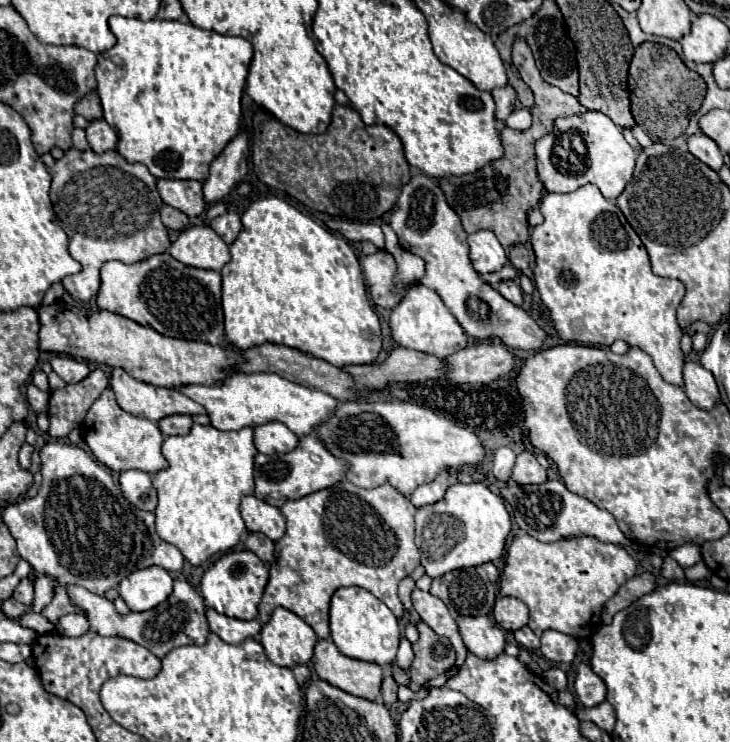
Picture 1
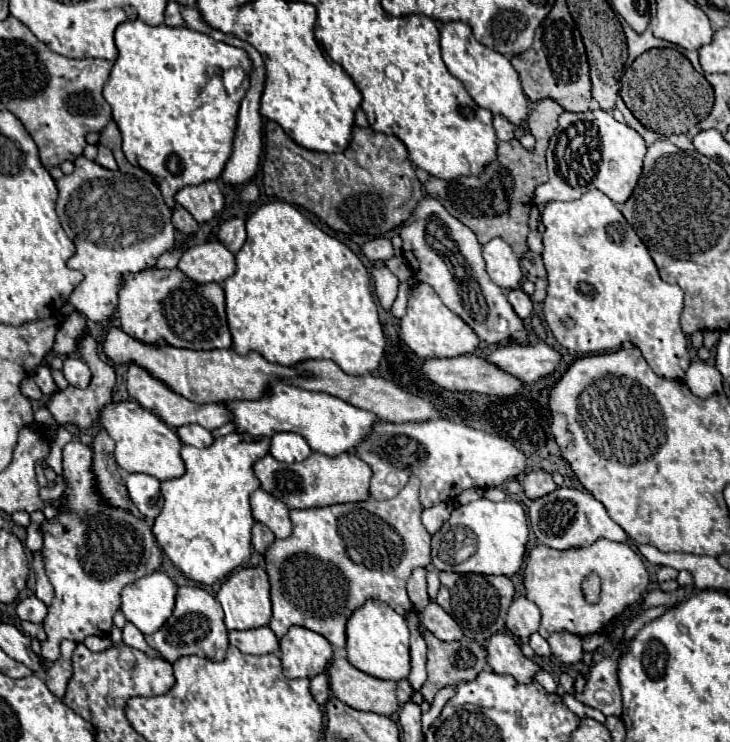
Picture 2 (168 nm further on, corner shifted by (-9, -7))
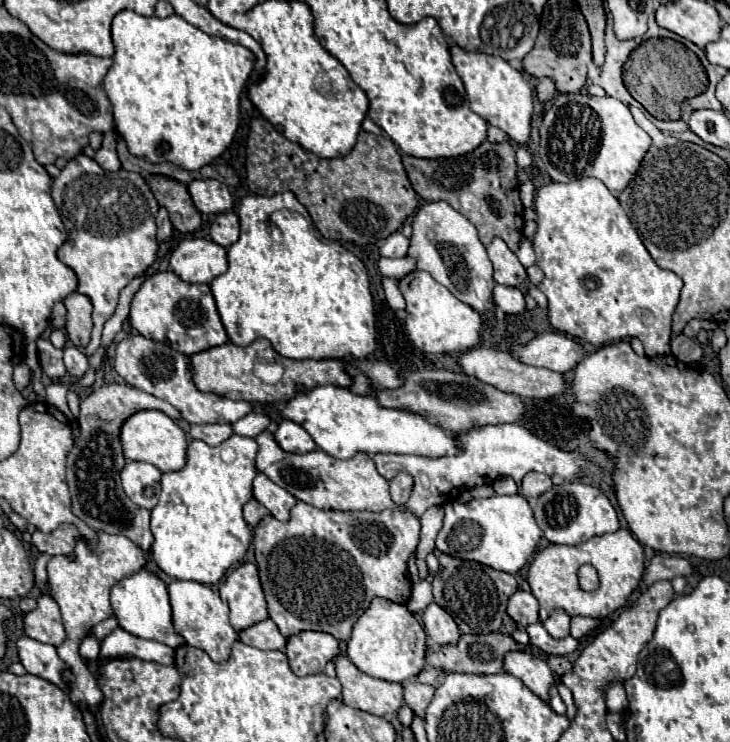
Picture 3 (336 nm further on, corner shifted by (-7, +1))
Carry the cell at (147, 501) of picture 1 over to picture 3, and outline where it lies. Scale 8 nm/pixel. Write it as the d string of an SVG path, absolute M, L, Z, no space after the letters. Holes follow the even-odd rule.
M129 461L121 471L121 483L127 497L145 509L153 509L161 495L161 471L151 463Z

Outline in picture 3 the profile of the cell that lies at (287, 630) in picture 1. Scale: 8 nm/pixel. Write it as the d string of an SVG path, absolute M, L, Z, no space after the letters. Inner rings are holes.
M301 631L287 639L285 655L295 675L321 673L323 667L339 655L339 641L323 631Z

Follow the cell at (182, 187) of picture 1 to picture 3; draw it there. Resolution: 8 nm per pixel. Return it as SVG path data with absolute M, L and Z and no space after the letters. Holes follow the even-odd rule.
M205 179L205 181L191 181L187 185L187 191L193 199L193 205L209 215L209 213L223 213L233 207L231 193L225 183L215 181L215 179Z

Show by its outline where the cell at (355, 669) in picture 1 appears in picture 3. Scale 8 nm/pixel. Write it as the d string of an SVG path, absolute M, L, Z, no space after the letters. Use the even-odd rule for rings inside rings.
M345 655L335 657L337 679L343 685L343 703L381 717L393 715L403 705L403 687L399 683L369 677L359 671Z

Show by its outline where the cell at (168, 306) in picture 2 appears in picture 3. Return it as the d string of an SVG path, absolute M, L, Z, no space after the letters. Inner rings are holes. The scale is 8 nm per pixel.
M173 271L155 273L145 279L145 283L139 287L131 301L129 327L147 339L167 343L183 355L193 355L229 341L215 307L211 287L207 283L187 283L179 279L179 275L175 275Z

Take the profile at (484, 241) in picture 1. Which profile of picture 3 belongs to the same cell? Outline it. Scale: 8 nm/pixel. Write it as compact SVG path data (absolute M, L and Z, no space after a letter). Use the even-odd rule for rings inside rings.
M495 237L487 245L487 253L489 253L489 259L493 263L493 271L495 271L493 277L497 283L519 287L521 283L527 281L525 267L519 263L517 255L507 247L507 243L503 239Z

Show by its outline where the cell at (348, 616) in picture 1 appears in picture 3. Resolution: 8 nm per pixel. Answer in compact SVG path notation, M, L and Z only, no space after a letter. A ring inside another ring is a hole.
M373 599L369 609L353 625L353 633L347 643L347 657L357 669L371 677L401 683L423 669L425 647L425 631L405 605L387 599Z

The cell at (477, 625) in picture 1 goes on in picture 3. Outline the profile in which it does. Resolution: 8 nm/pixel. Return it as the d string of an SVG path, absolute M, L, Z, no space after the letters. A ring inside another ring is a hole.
M509 651L505 653L505 659L503 659L503 669L515 677L519 677L535 695L539 695L541 699L549 699L547 691L549 687L555 683L555 677L553 677L553 671L549 669L547 661L529 651Z

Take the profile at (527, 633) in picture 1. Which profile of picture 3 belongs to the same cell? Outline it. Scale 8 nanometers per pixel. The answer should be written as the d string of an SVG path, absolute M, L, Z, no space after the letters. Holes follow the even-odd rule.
M533 623L527 627L527 633L531 637L531 645L541 649L547 655L569 655L579 647L579 641L575 637L565 637L565 639L553 639L541 623Z

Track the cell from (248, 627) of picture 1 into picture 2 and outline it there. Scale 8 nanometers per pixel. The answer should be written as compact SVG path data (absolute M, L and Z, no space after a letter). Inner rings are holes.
M257 627L247 631L231 631L229 643L237 647L241 653L251 655L267 655L267 653L279 653L279 639L269 627Z

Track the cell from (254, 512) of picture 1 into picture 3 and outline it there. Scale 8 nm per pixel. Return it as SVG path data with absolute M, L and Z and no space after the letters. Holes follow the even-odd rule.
M257 473L253 481L253 497L263 507L267 507L269 513L279 521L287 521L291 507L297 503L297 499L291 493L269 481L263 473Z

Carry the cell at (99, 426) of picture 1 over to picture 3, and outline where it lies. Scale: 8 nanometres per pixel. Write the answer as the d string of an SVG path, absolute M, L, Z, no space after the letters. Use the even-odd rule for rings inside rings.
M137 411L125 423L121 425L121 447L123 447L123 457L127 461L147 461L159 471L179 471L183 469L185 463L185 449L187 449L187 439L183 429L163 411Z

